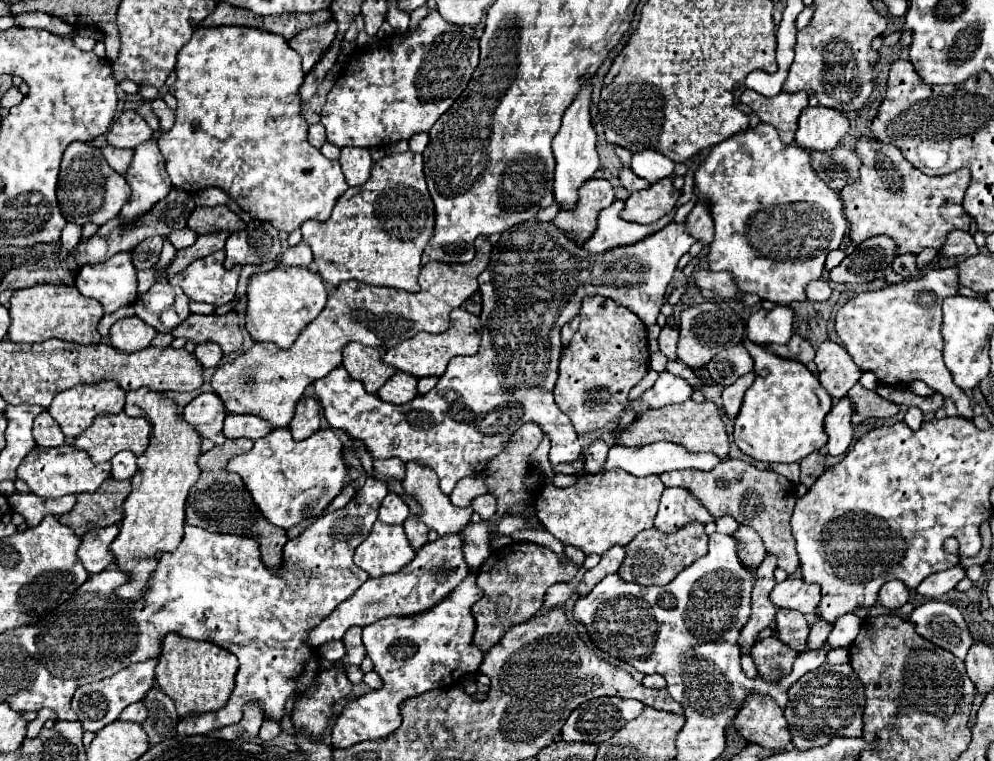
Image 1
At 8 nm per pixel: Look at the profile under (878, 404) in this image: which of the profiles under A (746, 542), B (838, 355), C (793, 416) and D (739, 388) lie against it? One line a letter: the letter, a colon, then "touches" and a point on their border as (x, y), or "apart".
A: apart
B: touches (850, 387)
C: apart
D: apart

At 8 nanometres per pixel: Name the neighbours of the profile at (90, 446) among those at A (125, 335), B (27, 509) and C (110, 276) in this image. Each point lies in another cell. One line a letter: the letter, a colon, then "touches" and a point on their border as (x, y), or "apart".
A: apart
B: apart
C: apart

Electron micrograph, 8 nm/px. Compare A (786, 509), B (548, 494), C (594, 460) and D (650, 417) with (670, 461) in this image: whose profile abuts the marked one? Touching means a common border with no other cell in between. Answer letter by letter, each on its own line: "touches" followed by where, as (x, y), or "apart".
A: touches (691, 468)
B: touches (630, 472)
C: touches (606, 459)
D: touches (671, 442)

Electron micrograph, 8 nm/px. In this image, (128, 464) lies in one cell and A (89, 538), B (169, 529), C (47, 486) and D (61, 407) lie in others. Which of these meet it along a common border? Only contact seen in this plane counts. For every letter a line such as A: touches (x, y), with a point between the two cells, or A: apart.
A: apart
B: touches (138, 468)
C: touches (110, 469)
D: apart

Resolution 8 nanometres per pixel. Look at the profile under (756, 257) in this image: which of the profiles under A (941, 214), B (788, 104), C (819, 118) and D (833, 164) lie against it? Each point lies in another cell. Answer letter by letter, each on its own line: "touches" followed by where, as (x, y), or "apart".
A: touches (844, 212)
B: touches (777, 131)
C: touches (801, 147)
D: touches (820, 176)

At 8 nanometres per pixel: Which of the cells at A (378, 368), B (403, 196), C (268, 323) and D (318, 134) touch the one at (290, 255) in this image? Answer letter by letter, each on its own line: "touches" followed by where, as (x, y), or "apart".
A: apart
B: touches (310, 250)
C: touches (296, 266)
D: apart

